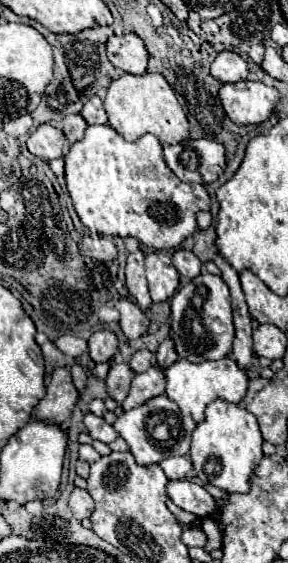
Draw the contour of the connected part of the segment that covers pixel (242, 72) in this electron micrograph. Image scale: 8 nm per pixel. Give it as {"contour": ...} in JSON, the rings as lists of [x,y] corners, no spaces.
{"contour":[[[220,52],[210,66],[210,74],[224,84],[240,82],[248,76],[248,62],[236,52]]]}

